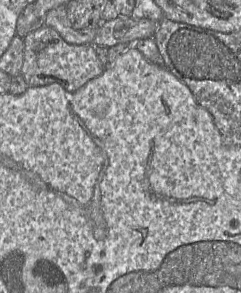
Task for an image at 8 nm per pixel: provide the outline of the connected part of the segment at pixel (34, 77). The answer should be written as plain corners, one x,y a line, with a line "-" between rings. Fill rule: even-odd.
47,25
28,33
23,39
25,48
21,75
31,87
58,83
68,92
76,92
105,69
93,44
69,44

